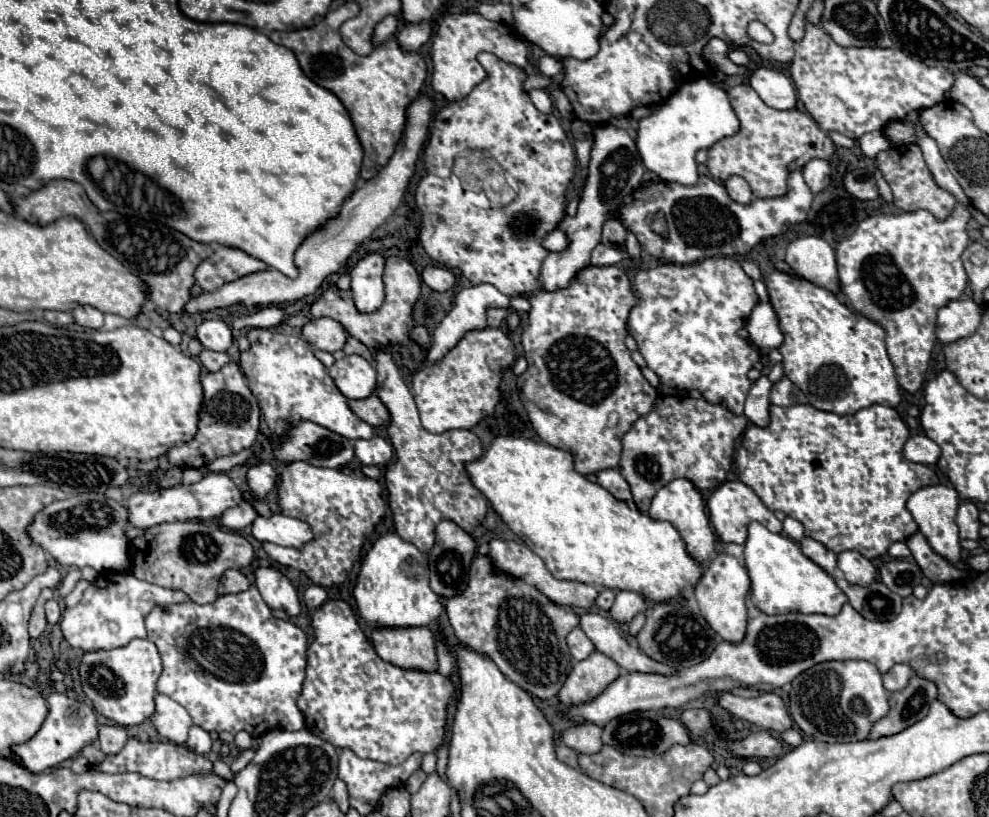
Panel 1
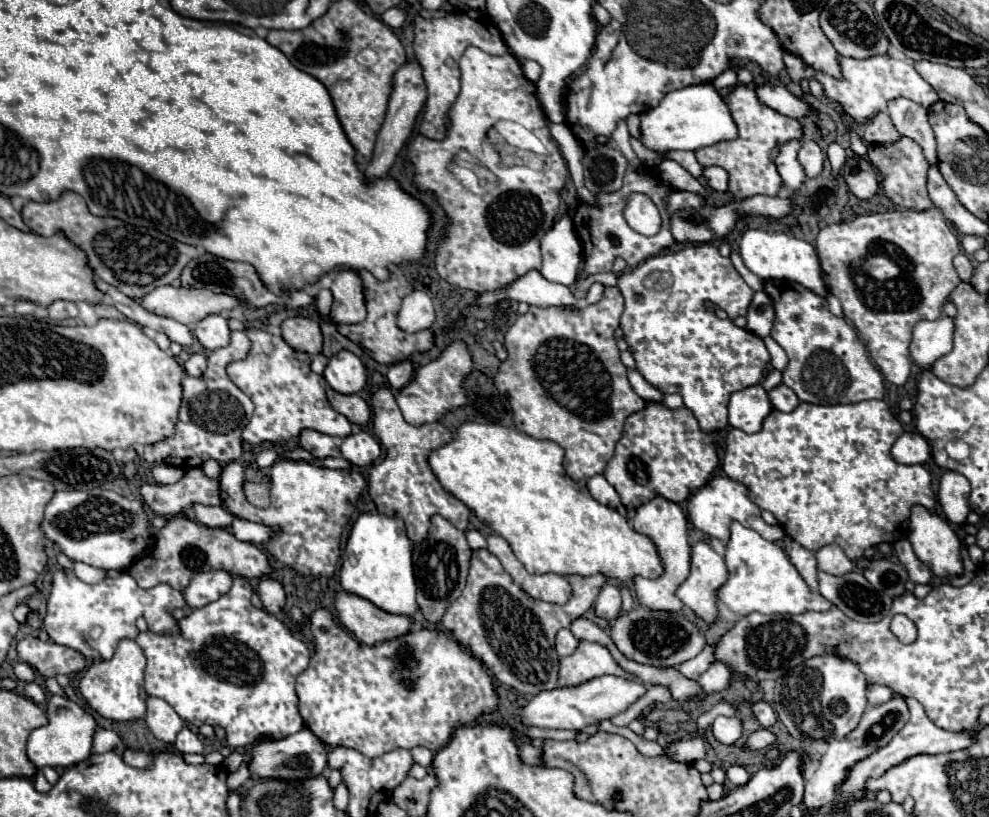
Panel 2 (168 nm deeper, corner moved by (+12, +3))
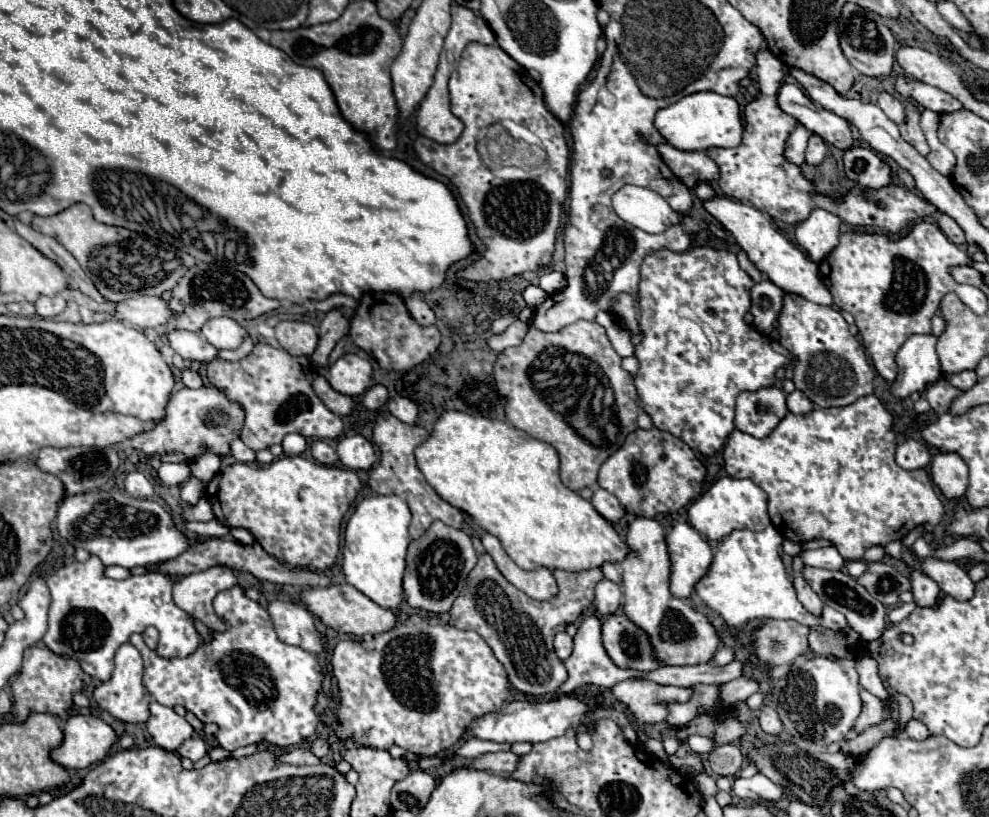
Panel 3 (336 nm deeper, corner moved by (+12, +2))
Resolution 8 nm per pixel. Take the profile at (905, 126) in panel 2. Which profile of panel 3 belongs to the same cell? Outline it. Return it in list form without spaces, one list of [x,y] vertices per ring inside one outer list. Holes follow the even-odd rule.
[[[881,91],[879,93],[879,99],[877,99],[877,105],[883,109],[883,113],[895,121],[895,123],[903,123],[905,119],[905,111],[903,111],[903,103],[899,99],[895,99],[891,93],[887,91]]]

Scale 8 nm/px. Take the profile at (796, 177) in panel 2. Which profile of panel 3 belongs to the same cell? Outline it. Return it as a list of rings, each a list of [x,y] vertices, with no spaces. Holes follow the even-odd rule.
[[[797,123],[795,131],[789,135],[787,139],[787,147],[785,147],[785,155],[789,161],[793,161],[795,165],[803,165],[805,163],[805,149],[807,149],[807,141],[809,141],[809,131],[805,129],[805,125]]]

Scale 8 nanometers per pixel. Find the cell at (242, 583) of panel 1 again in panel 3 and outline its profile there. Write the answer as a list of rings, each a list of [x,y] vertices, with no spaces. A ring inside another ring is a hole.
[[[215,565],[207,571],[185,575],[173,585],[173,601],[191,617],[199,619],[213,631],[225,631],[225,623],[213,611],[213,599],[219,591],[231,589],[237,585],[233,569]]]

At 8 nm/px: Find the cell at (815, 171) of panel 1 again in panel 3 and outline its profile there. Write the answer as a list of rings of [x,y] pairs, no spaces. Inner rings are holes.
[[[811,135],[809,145],[807,145],[805,161],[807,161],[809,165],[819,165],[825,155],[827,155],[827,145],[825,145],[825,141],[823,141],[819,135]]]

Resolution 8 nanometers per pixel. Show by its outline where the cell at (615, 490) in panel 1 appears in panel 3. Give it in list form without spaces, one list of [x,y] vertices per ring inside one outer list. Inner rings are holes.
[[[597,489],[597,491],[593,493],[591,503],[593,503],[593,507],[597,509],[597,513],[599,513],[601,517],[605,517],[609,523],[617,523],[617,521],[623,519],[623,515],[625,515],[625,509],[623,509],[621,503],[617,501],[617,497],[611,495],[611,493],[605,491],[605,489]]]

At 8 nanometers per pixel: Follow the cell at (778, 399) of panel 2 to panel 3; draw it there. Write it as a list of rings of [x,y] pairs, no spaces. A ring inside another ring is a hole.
[[[793,391],[791,395],[787,395],[787,407],[791,413],[809,413],[813,409],[813,403],[805,393]]]

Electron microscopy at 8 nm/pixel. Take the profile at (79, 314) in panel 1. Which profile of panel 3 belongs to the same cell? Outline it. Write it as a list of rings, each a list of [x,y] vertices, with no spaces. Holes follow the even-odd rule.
[[[53,295],[53,297],[39,297],[33,305],[35,305],[39,317],[51,319],[51,317],[57,317],[65,309],[65,303],[67,301],[61,295]]]

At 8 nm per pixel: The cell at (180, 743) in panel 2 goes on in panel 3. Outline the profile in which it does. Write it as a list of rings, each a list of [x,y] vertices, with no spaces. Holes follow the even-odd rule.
[[[193,735],[191,739],[187,739],[187,741],[181,745],[181,749],[179,749],[177,753],[179,753],[181,757],[191,759],[191,761],[195,763],[195,761],[199,761],[199,759],[203,759],[203,757],[207,755],[207,745],[205,745],[205,741],[203,741],[201,737]]]

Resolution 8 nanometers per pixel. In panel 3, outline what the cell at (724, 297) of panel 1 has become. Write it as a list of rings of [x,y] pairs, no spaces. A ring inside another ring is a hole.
[[[693,247],[687,253],[673,253],[669,249],[659,249],[651,255],[645,257],[643,265],[641,265],[641,287],[639,287],[639,327],[645,333],[643,341],[635,347],[635,355],[639,359],[639,371],[635,375],[635,389],[639,395],[639,405],[641,409],[651,417],[653,425],[661,431],[667,431],[675,437],[679,437],[681,441],[685,441],[693,451],[699,451],[707,457],[713,457],[723,445],[725,439],[729,437],[729,433],[735,429],[733,425],[733,411],[735,411],[735,399],[741,391],[757,391],[761,387],[771,387],[775,383],[775,373],[781,367],[787,367],[787,357],[783,357],[781,353],[777,353],[771,347],[771,339],[763,333],[759,333],[753,325],[745,323],[745,313],[751,307],[751,297],[749,291],[753,287],[753,279],[739,267],[735,253],[731,251],[717,251],[711,247]]]

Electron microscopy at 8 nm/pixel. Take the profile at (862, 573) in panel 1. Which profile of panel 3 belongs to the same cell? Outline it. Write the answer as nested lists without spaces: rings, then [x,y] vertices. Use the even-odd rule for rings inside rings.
[[[835,547],[809,549],[809,551],[803,551],[801,557],[803,557],[803,563],[811,567],[821,567],[821,569],[843,569],[845,567],[845,561]]]

